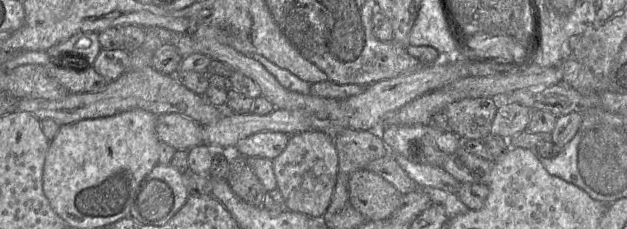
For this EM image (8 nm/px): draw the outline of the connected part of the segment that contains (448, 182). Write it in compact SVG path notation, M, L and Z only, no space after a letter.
M392 153L392 156L421 189L432 188L456 194L462 184L442 167L416 164L399 153Z

